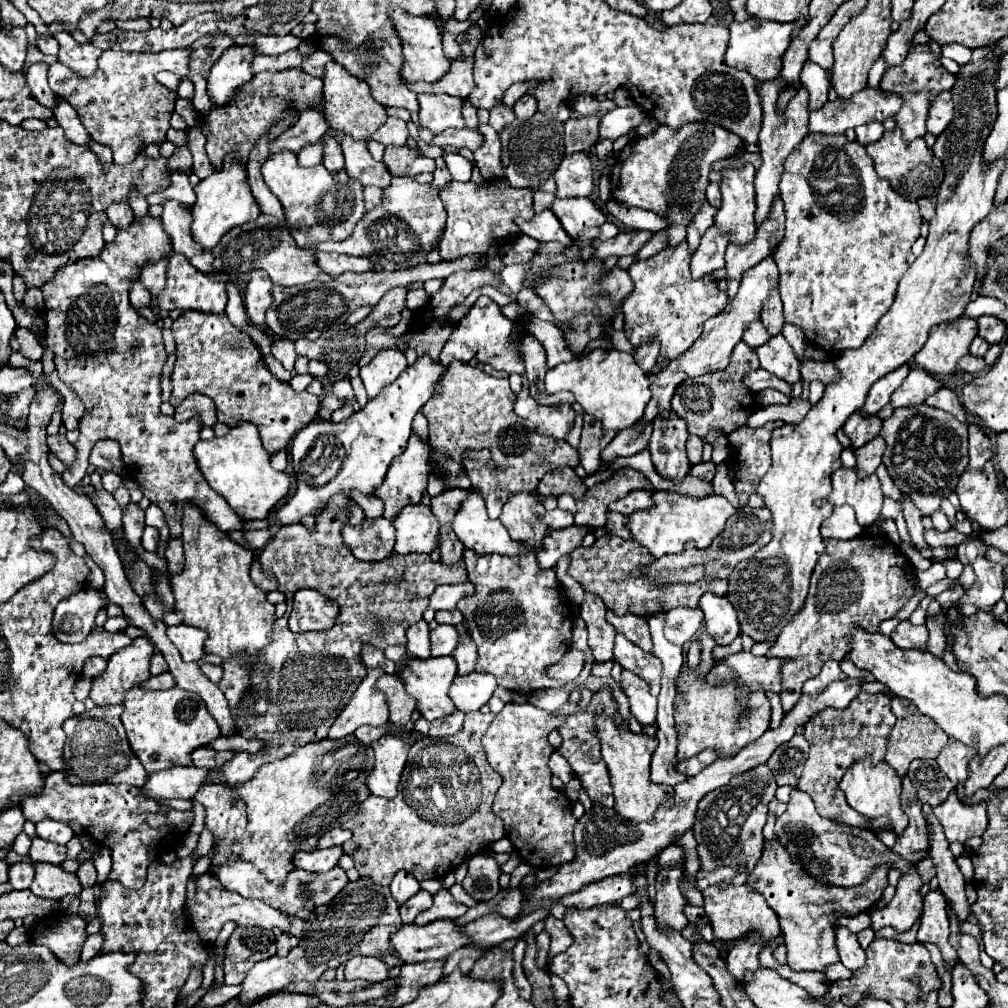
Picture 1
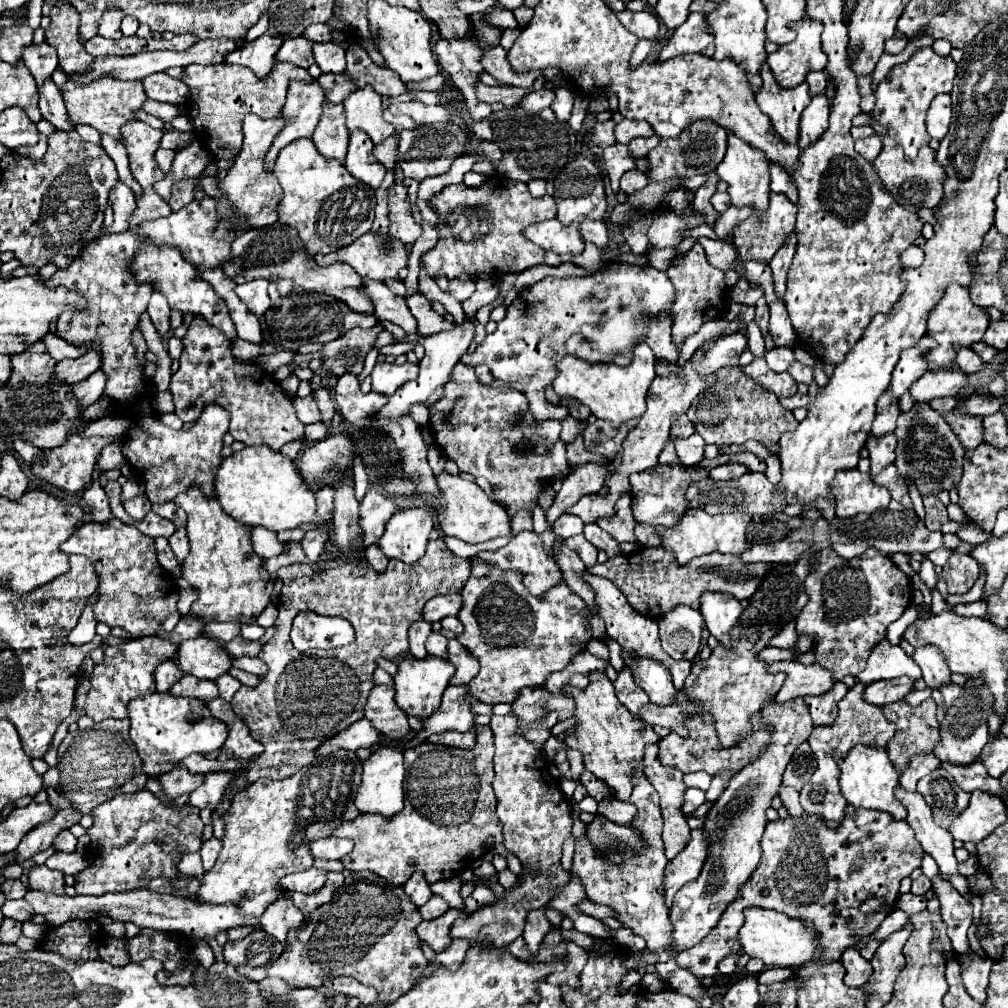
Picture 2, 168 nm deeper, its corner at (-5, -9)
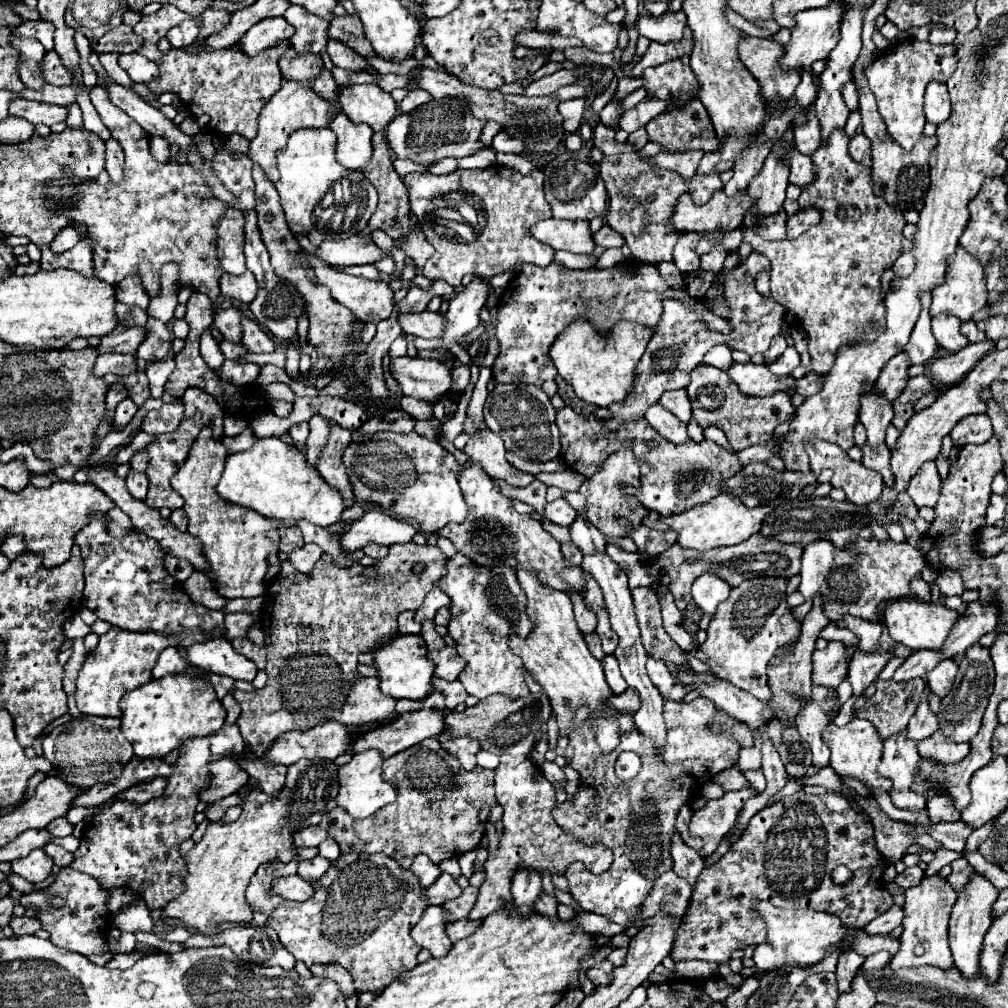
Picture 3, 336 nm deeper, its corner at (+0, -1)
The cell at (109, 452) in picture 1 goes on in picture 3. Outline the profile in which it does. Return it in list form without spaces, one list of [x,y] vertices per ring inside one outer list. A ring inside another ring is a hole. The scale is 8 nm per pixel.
[[[126,397],[124,401],[118,403],[118,407],[116,407],[116,415],[114,415],[118,429],[122,429],[122,427],[126,427],[126,425],[130,423],[130,419],[132,419],[132,415],[134,415],[132,409],[138,409],[138,405],[136,405],[130,397]]]

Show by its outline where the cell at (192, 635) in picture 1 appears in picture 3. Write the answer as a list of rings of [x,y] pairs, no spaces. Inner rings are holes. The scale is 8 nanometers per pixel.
[[[224,637],[210,639],[206,643],[198,643],[198,645],[190,647],[190,651],[186,651],[186,653],[188,653],[188,661],[194,667],[198,667],[206,673],[232,677],[234,681],[252,683],[258,673],[256,665],[250,659],[236,653],[232,649],[230,641]]]

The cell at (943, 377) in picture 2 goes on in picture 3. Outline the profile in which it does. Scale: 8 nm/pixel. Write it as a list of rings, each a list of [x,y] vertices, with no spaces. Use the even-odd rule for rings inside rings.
[[[990,339],[980,341],[980,343],[970,343],[962,351],[934,361],[930,365],[930,377],[932,377],[932,381],[944,383],[944,385],[958,383],[968,371],[972,371],[972,367],[980,359],[984,359],[994,349],[994,345],[996,343],[990,341]]]

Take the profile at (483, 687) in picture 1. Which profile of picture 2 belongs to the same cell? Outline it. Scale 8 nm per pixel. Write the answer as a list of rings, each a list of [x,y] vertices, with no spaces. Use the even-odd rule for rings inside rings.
[[[447,687],[447,691],[443,693],[443,703],[439,707],[439,711],[435,711],[435,715],[431,715],[431,719],[427,719],[427,723],[423,723],[423,731],[419,735],[415,735],[405,747],[415,747],[417,743],[423,743],[427,739],[427,735],[439,733],[439,731],[469,731],[475,727],[475,713],[471,711],[471,693],[469,689],[463,687]]]

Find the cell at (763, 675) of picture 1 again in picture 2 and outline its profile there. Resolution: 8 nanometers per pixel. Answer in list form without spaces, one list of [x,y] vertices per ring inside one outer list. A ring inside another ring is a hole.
[[[777,661],[769,665],[769,673],[785,673],[785,683],[783,689],[777,693],[775,703],[785,703],[795,697],[805,697],[805,695],[821,695],[823,691],[831,689],[831,675],[823,671],[823,667],[815,665],[803,665],[797,661]]]

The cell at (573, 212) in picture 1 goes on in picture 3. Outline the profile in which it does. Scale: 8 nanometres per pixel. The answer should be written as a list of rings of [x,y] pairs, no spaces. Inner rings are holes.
[[[604,225],[598,233],[594,233],[594,241],[596,245],[602,245],[602,247],[622,247],[624,245],[624,237],[618,235],[614,229],[610,229],[608,225]]]

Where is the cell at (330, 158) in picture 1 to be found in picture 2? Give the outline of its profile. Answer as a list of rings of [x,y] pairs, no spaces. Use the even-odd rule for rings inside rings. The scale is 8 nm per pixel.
[[[323,103],[321,121],[317,123],[313,133],[313,143],[317,151],[325,159],[335,159],[343,165],[347,155],[347,141],[349,133],[343,127],[343,105]]]

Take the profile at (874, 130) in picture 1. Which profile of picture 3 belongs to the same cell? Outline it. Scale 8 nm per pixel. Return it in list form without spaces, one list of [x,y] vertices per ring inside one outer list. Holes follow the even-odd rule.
[[[856,135],[856,137],[850,141],[848,151],[850,151],[850,157],[852,157],[856,163],[860,163],[860,165],[864,165],[864,167],[870,167],[870,165],[872,165],[870,141],[868,141],[866,135]]]

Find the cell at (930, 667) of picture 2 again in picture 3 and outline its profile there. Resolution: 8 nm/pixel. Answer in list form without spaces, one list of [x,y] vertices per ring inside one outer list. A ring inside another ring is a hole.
[[[944,659],[942,663],[938,663],[938,667],[934,667],[930,673],[928,673],[928,685],[930,689],[940,697],[944,699],[952,685],[954,685],[954,677],[956,677],[956,671],[958,671],[958,665],[954,663],[954,659]]]

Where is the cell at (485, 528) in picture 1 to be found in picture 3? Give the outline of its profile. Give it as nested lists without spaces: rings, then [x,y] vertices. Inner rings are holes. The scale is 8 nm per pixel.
[[[356,429],[342,461],[358,503],[376,503],[396,519],[412,525],[418,523],[422,533],[434,533],[448,523],[462,523],[466,519],[468,507],[458,485],[460,465],[438,441],[424,439],[416,431],[408,435],[392,431],[362,435]]]

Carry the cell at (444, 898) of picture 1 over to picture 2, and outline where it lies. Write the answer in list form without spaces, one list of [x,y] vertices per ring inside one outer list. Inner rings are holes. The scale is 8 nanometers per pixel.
[[[449,909],[447,913],[443,913],[443,915],[437,917],[437,919],[421,921],[419,927],[417,927],[419,939],[425,941],[425,943],[429,943],[429,945],[433,947],[433,951],[443,951],[443,949],[451,943],[449,927],[451,927],[451,923],[453,923],[457,917],[465,917],[465,913],[459,911],[459,909]]]

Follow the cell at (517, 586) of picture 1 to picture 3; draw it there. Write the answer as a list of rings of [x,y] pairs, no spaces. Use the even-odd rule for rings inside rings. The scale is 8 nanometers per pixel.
[[[456,553],[446,563],[448,573],[434,585],[450,597],[448,635],[456,639],[456,651],[466,659],[466,669],[458,677],[466,691],[476,699],[500,693],[508,699],[524,699],[530,689],[524,681],[526,669],[508,647],[508,635],[528,635],[530,619],[526,615],[526,595],[510,567],[478,567]]]

